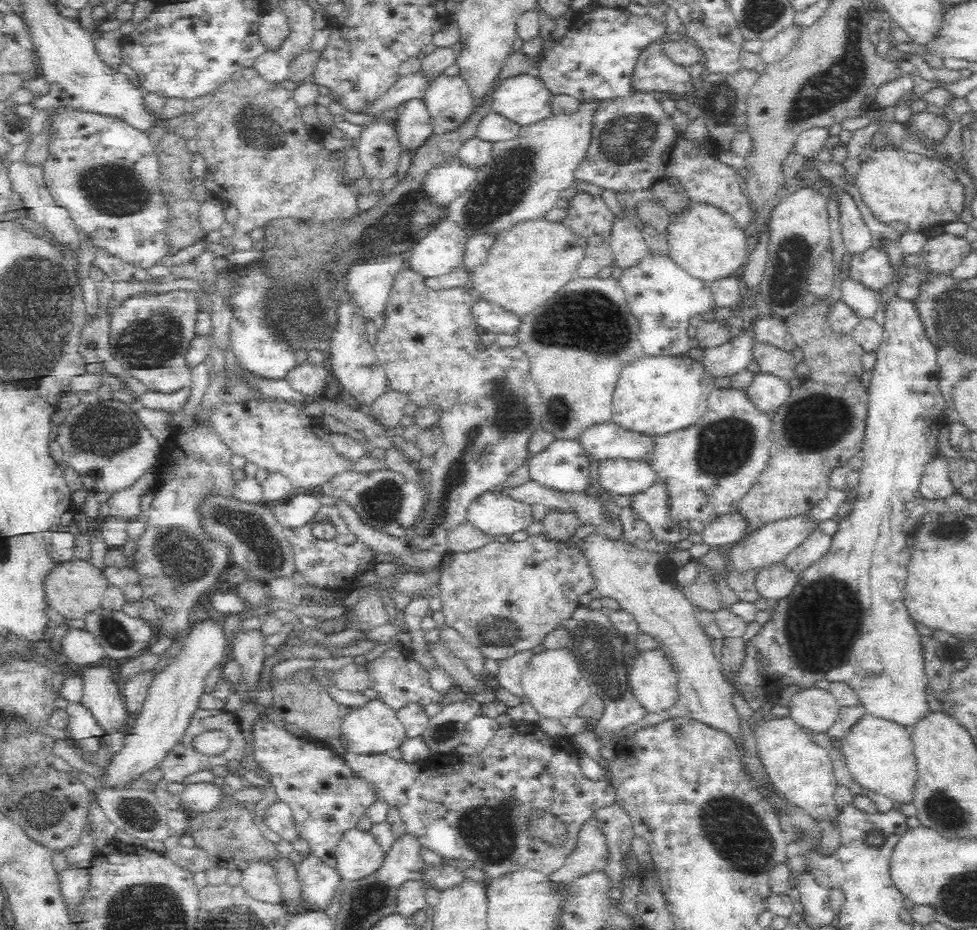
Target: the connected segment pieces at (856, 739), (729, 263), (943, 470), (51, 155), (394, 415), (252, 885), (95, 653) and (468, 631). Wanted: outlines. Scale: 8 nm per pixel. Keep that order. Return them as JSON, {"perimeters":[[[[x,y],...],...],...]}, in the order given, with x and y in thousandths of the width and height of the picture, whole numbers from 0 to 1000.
{"perimeters":[[[[886,767],[872,780],[870,787],[861,798],[860,808],[865,815],[866,825],[880,846],[903,854],[921,865],[936,860],[940,830],[930,783],[911,773]]],[[[705,213],[703,222],[694,228],[683,227],[682,258],[684,275],[704,295],[716,301],[733,301],[756,294],[767,275],[764,254],[751,235],[738,224],[719,215]]],[[[959,487],[947,501],[943,518],[941,520],[942,531],[947,537],[960,538],[970,535],[976,531],[976,525],[970,513],[970,499],[973,494]]],[[[57,114],[48,117],[47,123],[49,126],[40,143],[45,145],[49,160],[43,178],[43,192],[53,216],[70,227],[74,239],[95,259],[97,268],[146,289],[160,285],[170,273],[168,247],[172,243],[173,226],[160,195],[162,171],[154,146],[119,125],[76,115]]],[[[398,417],[388,429],[376,437],[375,441],[381,447],[381,453],[398,467],[409,457],[409,452],[415,447],[414,438],[416,435],[414,426]]],[[[260,926],[248,937],[247,949],[249,956],[262,968],[286,972],[291,967],[281,935],[276,928]]],[[[72,675],[61,691],[69,710],[80,716],[95,717],[110,706],[105,695],[87,675]]],[[[542,574],[536,582],[514,584],[505,580],[481,594],[459,592],[449,609],[448,626],[455,671],[473,683],[473,687],[489,698],[496,709],[513,711],[554,692],[561,681],[584,665],[594,641],[609,632],[600,601],[596,600],[592,588],[582,588],[579,584],[567,585],[559,582],[555,574]]]]}

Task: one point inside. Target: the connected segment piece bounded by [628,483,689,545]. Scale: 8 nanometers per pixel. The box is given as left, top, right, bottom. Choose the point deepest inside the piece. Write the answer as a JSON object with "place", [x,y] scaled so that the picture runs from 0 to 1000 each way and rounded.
{"place":[664,543]}

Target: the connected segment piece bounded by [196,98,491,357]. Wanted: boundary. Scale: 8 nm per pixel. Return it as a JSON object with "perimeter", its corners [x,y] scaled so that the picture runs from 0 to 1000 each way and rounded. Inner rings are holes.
{"perimeter":[[[503,105],[494,115],[485,119],[473,135],[451,145],[443,144],[421,170],[417,188],[383,224],[354,237],[325,240],[291,233],[271,241],[268,275],[259,285],[236,285],[231,292],[221,295],[215,309],[202,312],[202,337],[217,338],[217,329],[226,327],[240,338],[244,333],[240,328],[240,316],[246,314],[252,298],[264,291],[275,303],[265,324],[268,348],[279,355],[282,367],[291,368],[300,380],[309,375],[315,381],[318,376],[328,376],[337,384],[340,361],[348,346],[348,305],[352,310],[357,290],[368,281],[415,275],[429,253],[453,233],[454,225],[440,223],[434,214],[430,216],[432,191],[438,183],[467,169],[471,158],[485,147],[487,133],[502,117],[502,108]],[[219,320],[224,320],[224,325],[220,326]]]}

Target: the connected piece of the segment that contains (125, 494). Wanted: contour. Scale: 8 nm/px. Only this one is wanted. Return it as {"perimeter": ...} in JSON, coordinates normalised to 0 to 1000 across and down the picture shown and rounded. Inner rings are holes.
{"perimeter":[[[151,506],[140,516],[136,524],[120,529],[110,540],[114,546],[114,553],[129,561],[146,557],[143,548],[143,535],[145,535],[146,530],[150,529],[154,520],[156,520],[156,509]]]}

